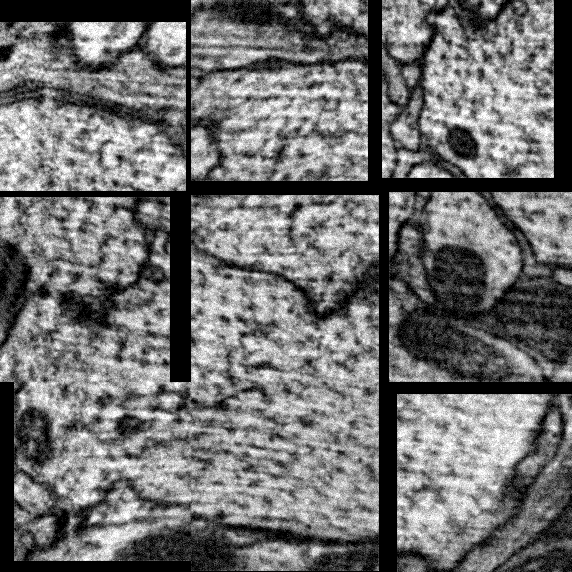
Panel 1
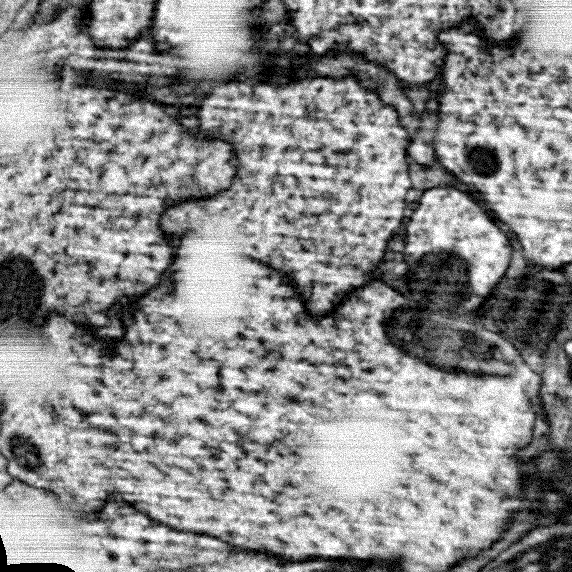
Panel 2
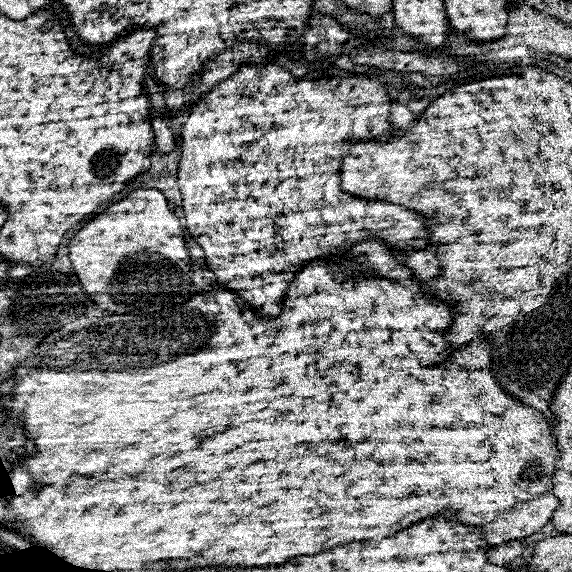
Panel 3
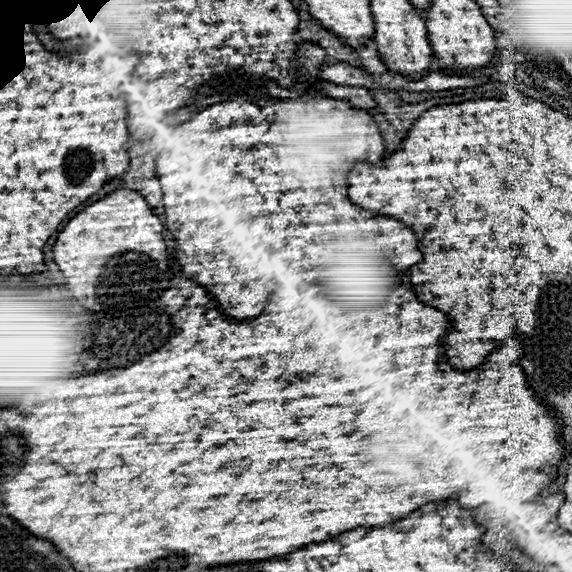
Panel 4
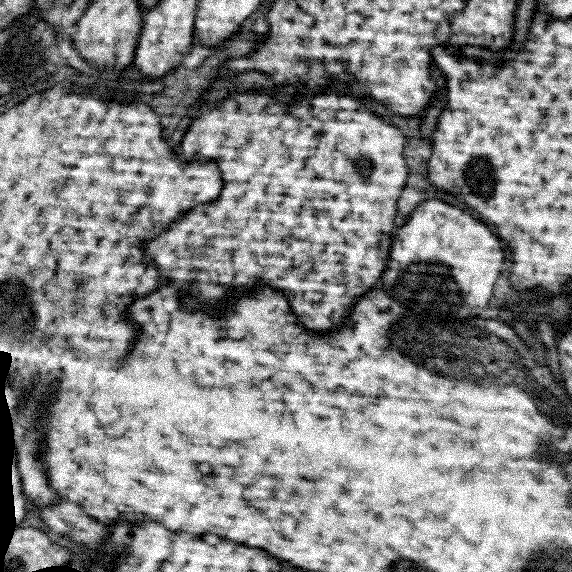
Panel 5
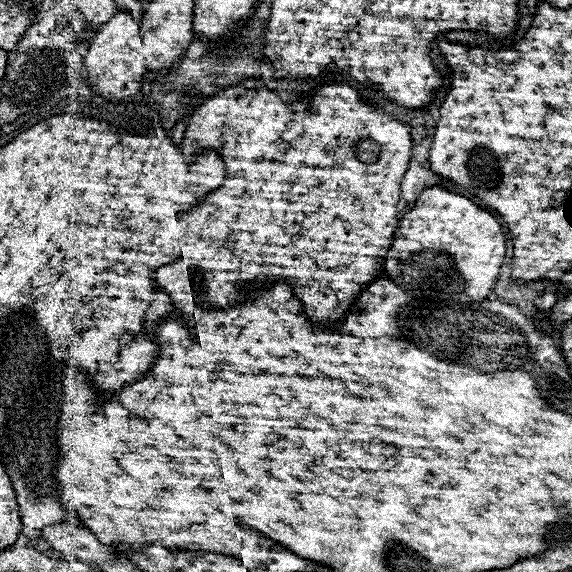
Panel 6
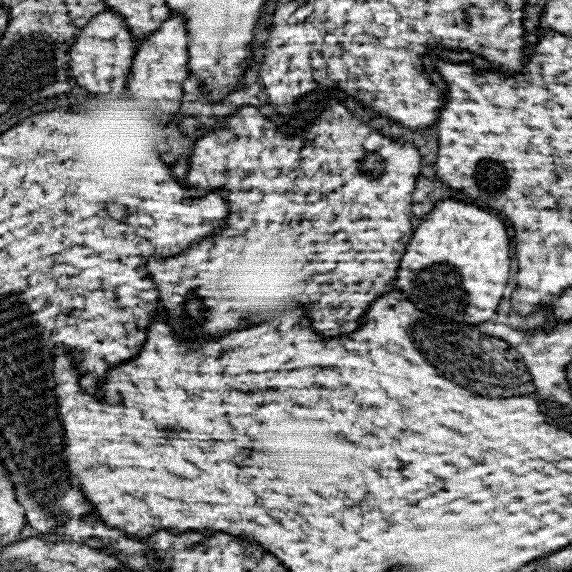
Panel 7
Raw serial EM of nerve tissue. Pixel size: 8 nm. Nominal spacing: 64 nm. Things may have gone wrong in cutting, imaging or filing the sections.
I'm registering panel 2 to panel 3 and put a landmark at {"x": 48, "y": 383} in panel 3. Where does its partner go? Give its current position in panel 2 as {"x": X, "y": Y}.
{"x": 513, "y": 394}

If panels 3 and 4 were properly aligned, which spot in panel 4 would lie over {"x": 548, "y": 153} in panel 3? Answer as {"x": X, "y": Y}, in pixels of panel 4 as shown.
{"x": 515, "y": 170}

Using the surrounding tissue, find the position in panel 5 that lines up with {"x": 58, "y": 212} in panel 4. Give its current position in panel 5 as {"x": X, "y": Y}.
{"x": 500, "y": 217}

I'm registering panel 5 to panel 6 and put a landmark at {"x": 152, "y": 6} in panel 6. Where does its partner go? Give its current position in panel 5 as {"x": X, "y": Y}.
{"x": 149, "y": 23}

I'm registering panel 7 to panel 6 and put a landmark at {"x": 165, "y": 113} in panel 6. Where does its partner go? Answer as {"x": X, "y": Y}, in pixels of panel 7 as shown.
{"x": 167, "y": 142}

